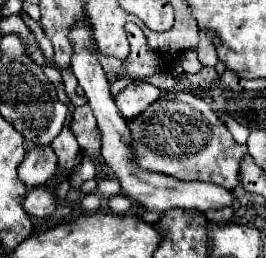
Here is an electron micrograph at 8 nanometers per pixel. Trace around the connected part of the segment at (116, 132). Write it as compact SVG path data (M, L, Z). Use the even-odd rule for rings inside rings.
M83 22L77 24L71 30L71 40L75 44L75 54L71 58L71 72L79 80L79 86L85 90L85 98L89 100L89 106L93 108L93 114L95 114L97 124L99 124L101 134L103 134L103 148L101 148L103 160L111 168L111 172L119 178L123 194L133 198L137 204L141 204L149 212L165 212L171 208L185 208L185 210L195 208L199 212L207 212L207 210L221 210L221 208L233 206L235 194L223 186L217 186L211 182L183 182L183 180L167 178L165 174L139 170L139 166L135 166L135 162L131 158L131 142L129 142L131 136L129 136L129 128L125 124L125 118L119 114L119 110L115 106L115 100L109 92L107 76L105 76L101 64L87 50L87 46L91 42L91 28Z

